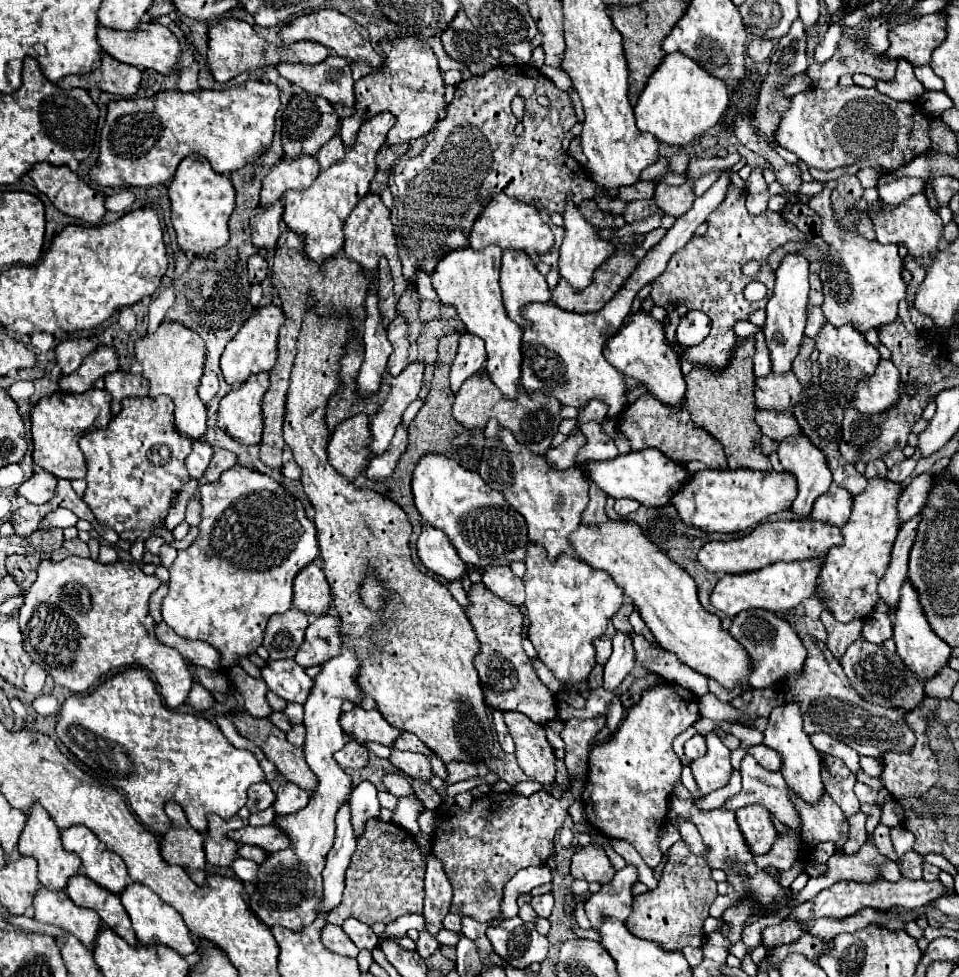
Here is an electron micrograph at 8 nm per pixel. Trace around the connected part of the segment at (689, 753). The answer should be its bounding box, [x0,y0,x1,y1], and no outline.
[686,735,706,761]

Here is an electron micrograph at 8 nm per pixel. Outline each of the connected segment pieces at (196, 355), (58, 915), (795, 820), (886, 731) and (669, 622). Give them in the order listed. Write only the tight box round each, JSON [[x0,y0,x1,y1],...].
[[136,323,206,441],[34,889,100,949],[724,755,802,831],[786,635,916,757],[570,521,750,689]]

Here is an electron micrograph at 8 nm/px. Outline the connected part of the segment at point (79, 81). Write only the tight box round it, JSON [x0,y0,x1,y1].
[56,53,142,97]

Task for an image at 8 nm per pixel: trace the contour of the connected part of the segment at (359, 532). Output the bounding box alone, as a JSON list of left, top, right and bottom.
[284,311,494,765]

